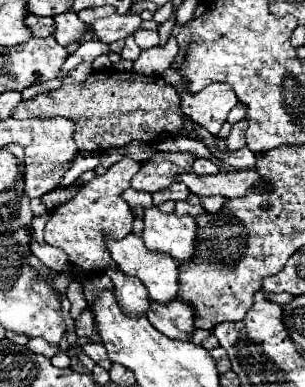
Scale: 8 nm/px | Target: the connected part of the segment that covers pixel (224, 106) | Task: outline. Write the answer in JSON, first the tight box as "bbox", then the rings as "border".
{"bbox":[163,71,237,135],"border":[[[165,71],[163,79],[173,85],[181,97],[181,111],[189,115],[197,125],[205,127],[209,133],[217,135],[221,125],[227,121],[227,113],[235,107],[237,97],[227,83],[207,85],[199,93],[187,93],[187,87],[181,85],[179,71]]]}

